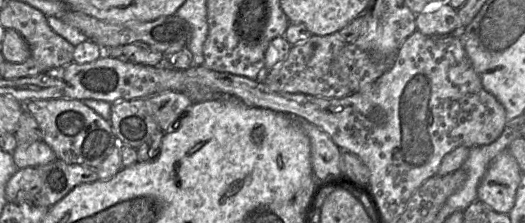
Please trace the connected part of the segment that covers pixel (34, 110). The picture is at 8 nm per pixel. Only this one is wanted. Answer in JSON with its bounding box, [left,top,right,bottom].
[24,99,117,168]

